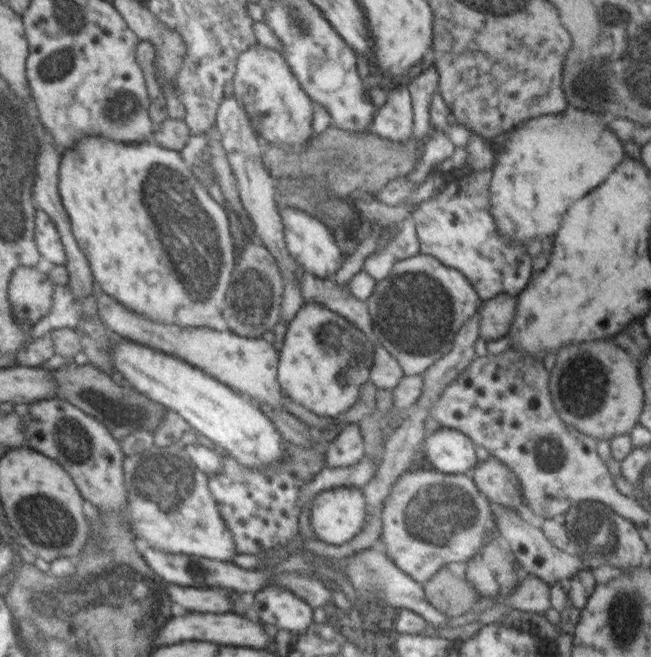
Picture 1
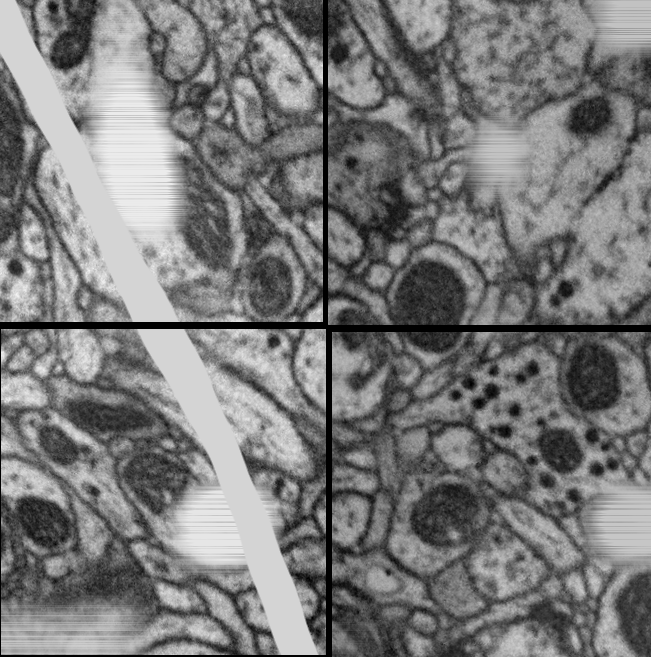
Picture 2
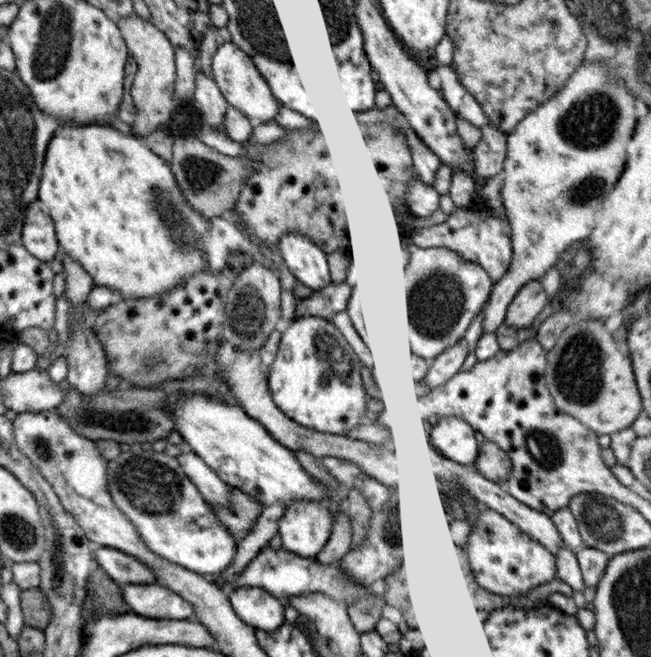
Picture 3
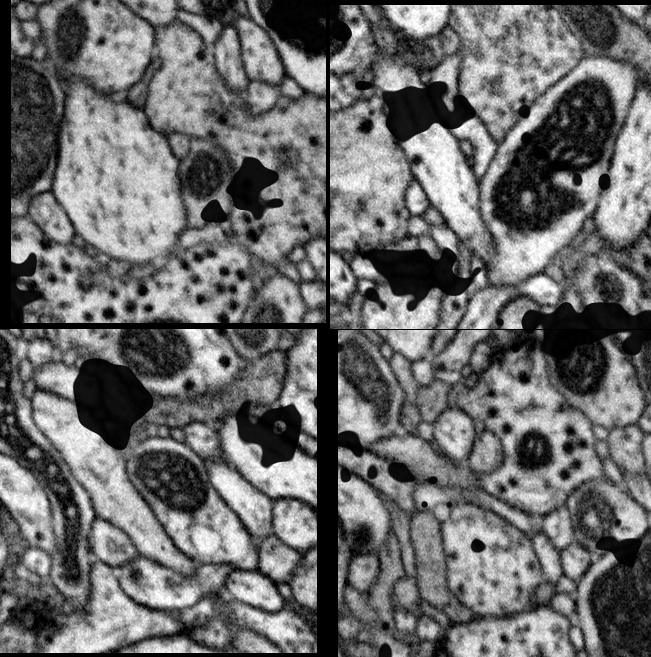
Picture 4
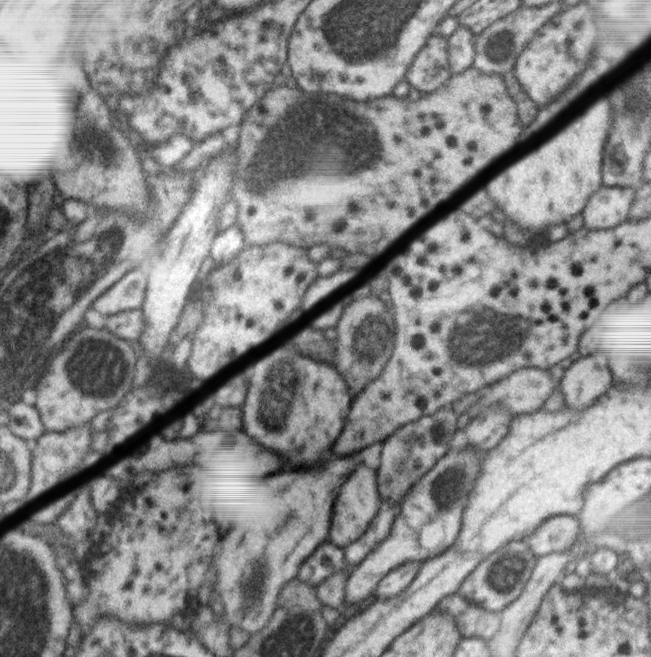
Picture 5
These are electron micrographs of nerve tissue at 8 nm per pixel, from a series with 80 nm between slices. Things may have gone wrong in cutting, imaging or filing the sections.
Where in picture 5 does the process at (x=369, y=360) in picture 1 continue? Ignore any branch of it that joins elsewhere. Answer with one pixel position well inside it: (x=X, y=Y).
(x=294, y=405)

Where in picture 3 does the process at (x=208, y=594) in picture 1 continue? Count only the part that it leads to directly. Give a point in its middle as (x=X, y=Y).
(x=150, y=600)

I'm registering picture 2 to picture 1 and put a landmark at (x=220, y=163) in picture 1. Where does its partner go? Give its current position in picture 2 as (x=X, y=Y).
(x=237, y=147)

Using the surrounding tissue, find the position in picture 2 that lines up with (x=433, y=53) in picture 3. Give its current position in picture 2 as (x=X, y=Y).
(x=439, y=46)

